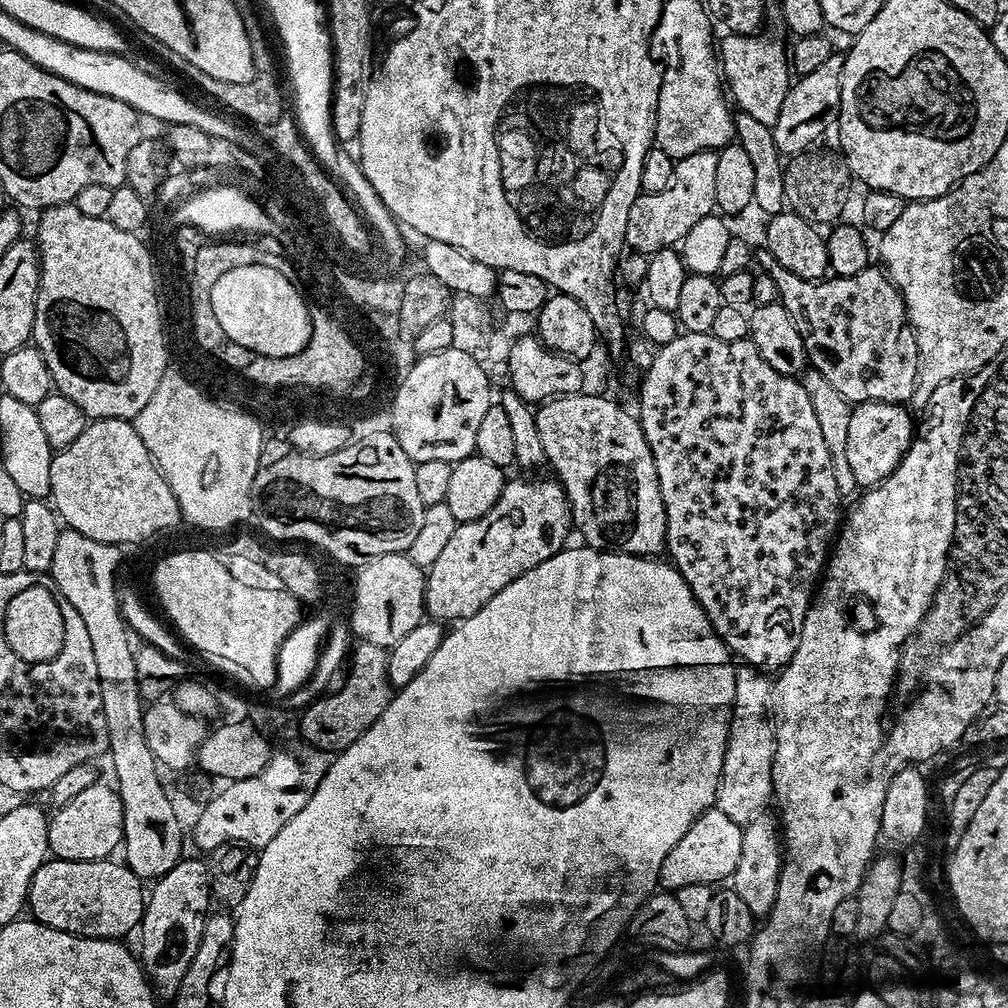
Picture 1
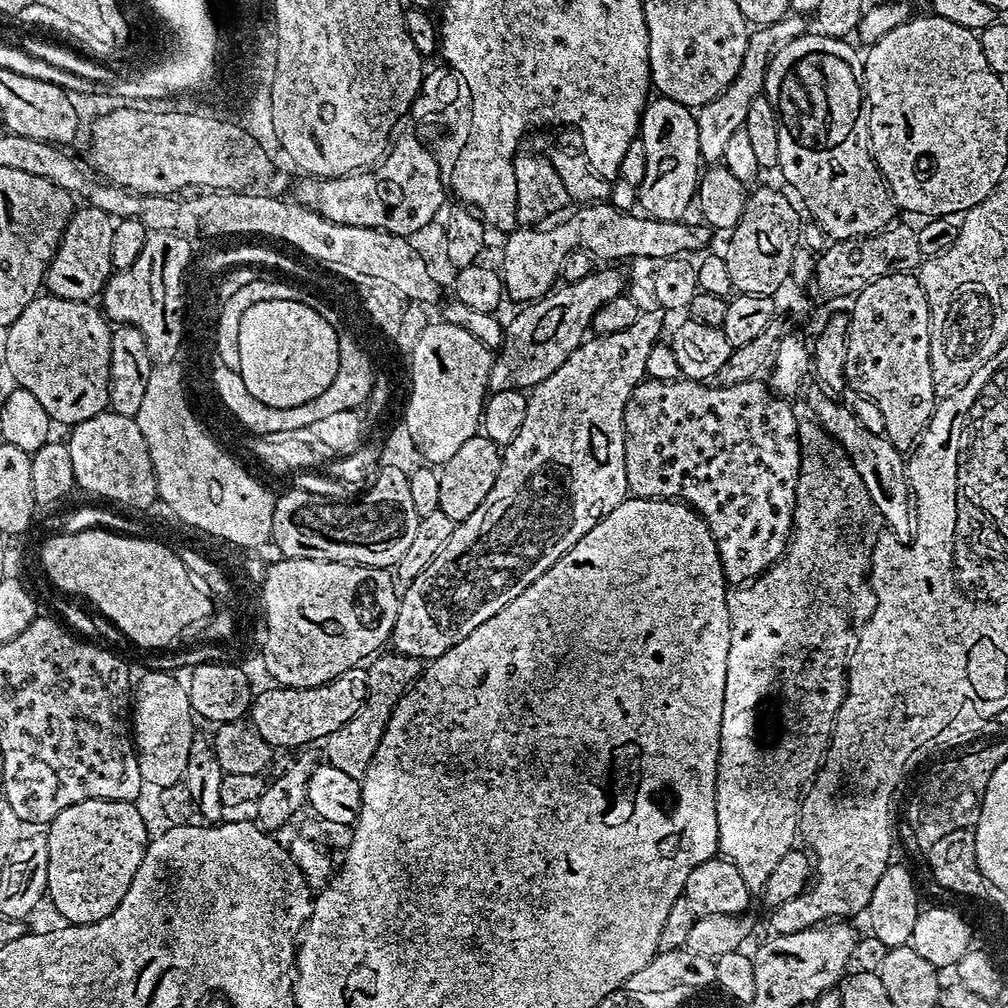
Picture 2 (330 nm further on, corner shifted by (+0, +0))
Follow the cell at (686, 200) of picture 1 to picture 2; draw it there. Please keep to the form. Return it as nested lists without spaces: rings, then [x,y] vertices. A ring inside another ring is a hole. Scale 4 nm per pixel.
[[[789,14],[783,16],[778,22],[757,27],[749,35],[746,54],[742,57],[742,66],[738,70],[734,82],[730,82],[730,86],[726,86],[726,90],[722,90],[722,94],[718,94],[718,98],[706,102],[696,112],[700,158],[705,165],[719,165],[726,154],[726,146],[730,137],[739,128],[743,128],[746,122],[746,114],[750,110],[750,102],[754,102],[754,98],[761,96],[764,91],[766,70],[773,52],[788,40],[805,35],[805,32],[803,18],[795,16],[795,14]]]

